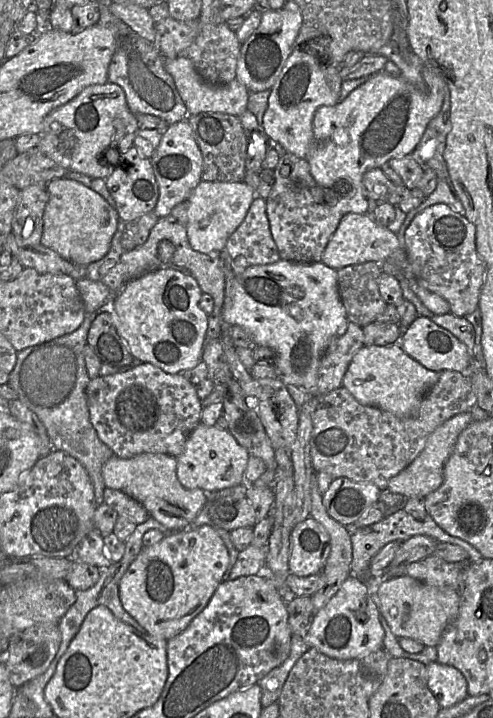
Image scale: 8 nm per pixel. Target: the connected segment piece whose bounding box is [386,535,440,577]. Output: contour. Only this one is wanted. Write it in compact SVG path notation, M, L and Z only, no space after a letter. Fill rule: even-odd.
M416 535L402 542L387 569L386 576L406 576L402 575L402 568L431 555L437 543L440 542L425 535Z

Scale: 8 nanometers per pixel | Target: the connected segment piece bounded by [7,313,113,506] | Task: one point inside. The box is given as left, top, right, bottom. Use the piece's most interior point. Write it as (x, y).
(51, 378)

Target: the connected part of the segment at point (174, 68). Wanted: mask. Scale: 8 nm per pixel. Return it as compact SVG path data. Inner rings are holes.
M186 56L165 58L165 69L173 77L176 88L181 96L188 117L200 113L223 113L239 117L247 110L249 90L238 79L226 85L213 85L206 82L196 71L193 62Z

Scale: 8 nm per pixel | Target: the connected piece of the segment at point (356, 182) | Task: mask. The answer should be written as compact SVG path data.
M380 71L344 100L315 111L312 122L314 145L307 155L307 162L320 188L327 188L328 181L342 180L335 184L337 190L343 186L334 205L337 211L367 214L368 199L362 185L364 173L381 168L391 159L411 156L428 124L440 112L443 102L444 91L440 88L421 91L400 77Z

